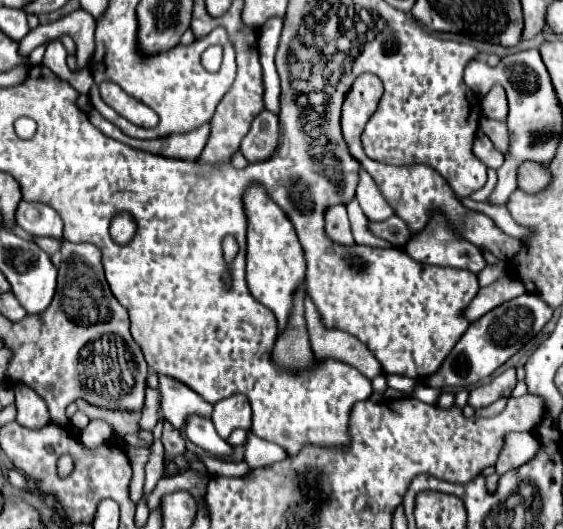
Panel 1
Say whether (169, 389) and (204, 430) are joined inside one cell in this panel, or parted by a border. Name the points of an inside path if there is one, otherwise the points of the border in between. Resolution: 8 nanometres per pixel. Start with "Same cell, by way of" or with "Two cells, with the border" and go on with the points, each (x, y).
Two cells, with the border (183, 431), (184, 424), (188, 416), (198, 415), (210, 418)

